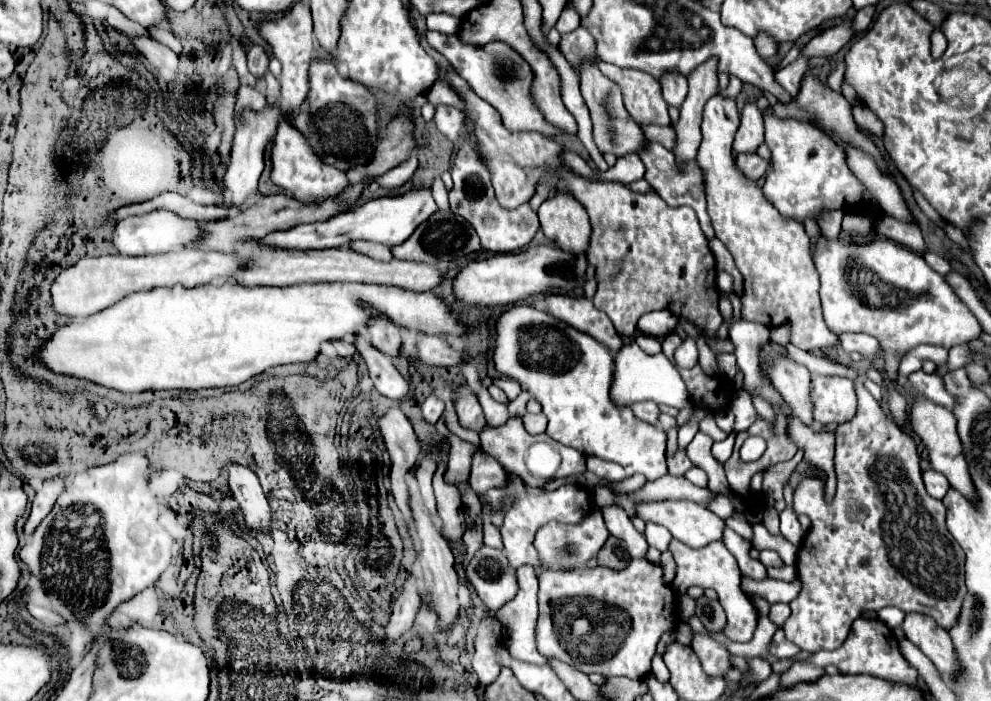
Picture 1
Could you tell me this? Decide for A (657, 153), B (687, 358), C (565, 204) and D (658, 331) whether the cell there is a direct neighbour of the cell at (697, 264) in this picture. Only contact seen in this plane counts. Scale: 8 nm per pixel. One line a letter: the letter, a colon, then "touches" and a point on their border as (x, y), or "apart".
A: touches (682, 205)
B: touches (692, 323)
C: touches (584, 209)
D: touches (653, 311)

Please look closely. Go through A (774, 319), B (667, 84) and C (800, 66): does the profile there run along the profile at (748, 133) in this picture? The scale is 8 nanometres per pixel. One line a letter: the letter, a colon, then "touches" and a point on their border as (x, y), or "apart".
A: touches (736, 133)
B: apart
C: apart

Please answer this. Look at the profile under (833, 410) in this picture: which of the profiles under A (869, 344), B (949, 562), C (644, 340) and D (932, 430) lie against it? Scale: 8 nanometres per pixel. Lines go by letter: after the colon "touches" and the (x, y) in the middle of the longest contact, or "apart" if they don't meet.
A: apart
B: touches (856, 406)
C: apart
D: apart

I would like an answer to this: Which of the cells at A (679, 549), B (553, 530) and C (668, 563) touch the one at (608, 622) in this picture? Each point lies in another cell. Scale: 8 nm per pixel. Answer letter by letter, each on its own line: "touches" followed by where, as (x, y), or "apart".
A: touches (673, 588)
B: touches (567, 568)
C: touches (663, 574)

